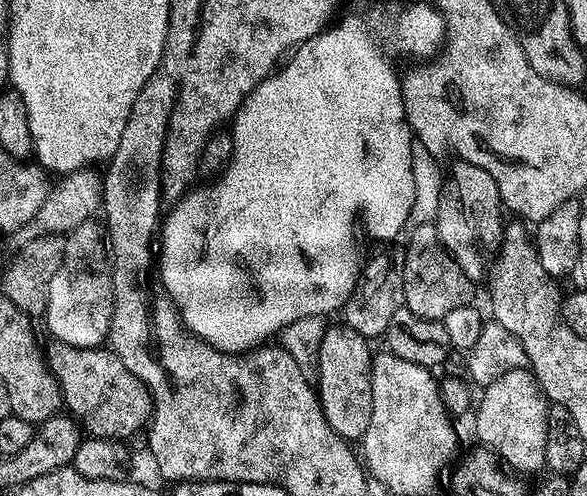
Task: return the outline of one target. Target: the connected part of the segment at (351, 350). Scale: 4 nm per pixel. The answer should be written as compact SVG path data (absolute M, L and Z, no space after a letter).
M342 323L332 324L321 343L317 378L319 402L329 427L333 427L333 431L337 431L337 435L344 437L348 443L355 443L363 438L369 427L369 415L373 415L373 349L367 345L370 345L368 338Z

